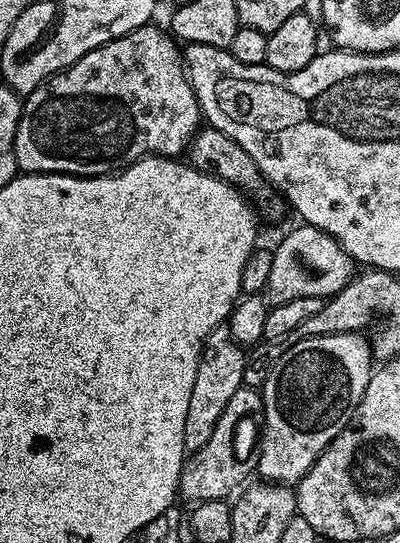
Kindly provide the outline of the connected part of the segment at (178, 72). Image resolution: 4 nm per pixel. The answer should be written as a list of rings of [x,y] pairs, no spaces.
[[[156,26],[134,29],[134,33],[126,33],[126,37],[118,37],[86,53],[86,57],[27,95],[16,134],[16,166],[21,172],[111,175],[148,155],[180,157],[191,148],[202,126],[200,106],[177,40],[165,28],[164,32]]]

